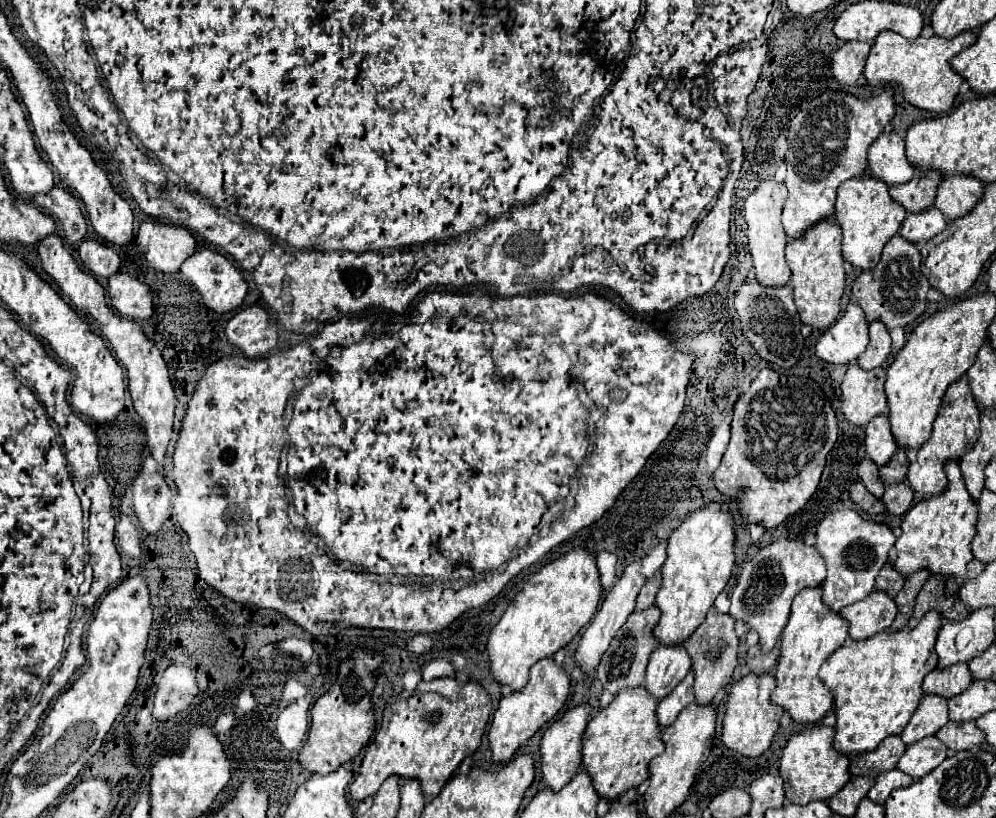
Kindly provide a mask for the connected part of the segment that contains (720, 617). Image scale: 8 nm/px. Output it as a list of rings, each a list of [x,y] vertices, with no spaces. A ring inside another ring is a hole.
[[[711,608],[705,622],[685,642],[689,656],[693,660],[693,670],[695,670],[695,686],[693,686],[695,700],[701,704],[711,702],[717,690],[731,682],[733,668],[737,666],[737,648],[739,648],[739,638],[733,630],[733,624],[735,620],[729,614],[719,614],[715,608]]]

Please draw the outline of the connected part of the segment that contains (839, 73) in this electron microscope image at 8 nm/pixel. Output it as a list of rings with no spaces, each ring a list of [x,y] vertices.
[[[843,42],[831,58],[835,80],[841,84],[855,84],[865,68],[869,48],[867,42]]]

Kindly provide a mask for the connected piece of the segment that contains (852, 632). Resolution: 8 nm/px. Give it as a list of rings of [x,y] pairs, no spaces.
[[[873,590],[861,602],[843,608],[841,614],[849,620],[849,636],[863,640],[893,624],[897,604],[885,590]]]

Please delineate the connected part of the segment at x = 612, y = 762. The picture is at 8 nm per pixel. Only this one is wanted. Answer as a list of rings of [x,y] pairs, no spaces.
[[[623,688],[623,692],[589,722],[583,736],[583,768],[591,774],[599,796],[617,800],[625,790],[649,778],[649,762],[665,748],[655,710],[657,700],[647,688]]]

